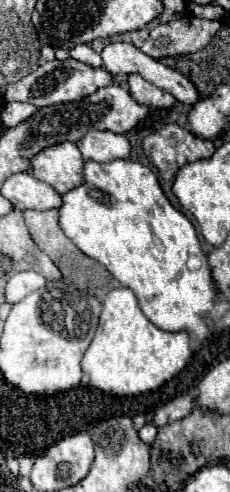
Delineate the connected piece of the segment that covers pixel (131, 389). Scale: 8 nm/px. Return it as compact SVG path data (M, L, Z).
M115 288L103 300L99 326L81 366L95 388L115 396L137 396L177 376L187 366L191 354L191 338L187 332L165 332L157 328L145 318L129 288Z

